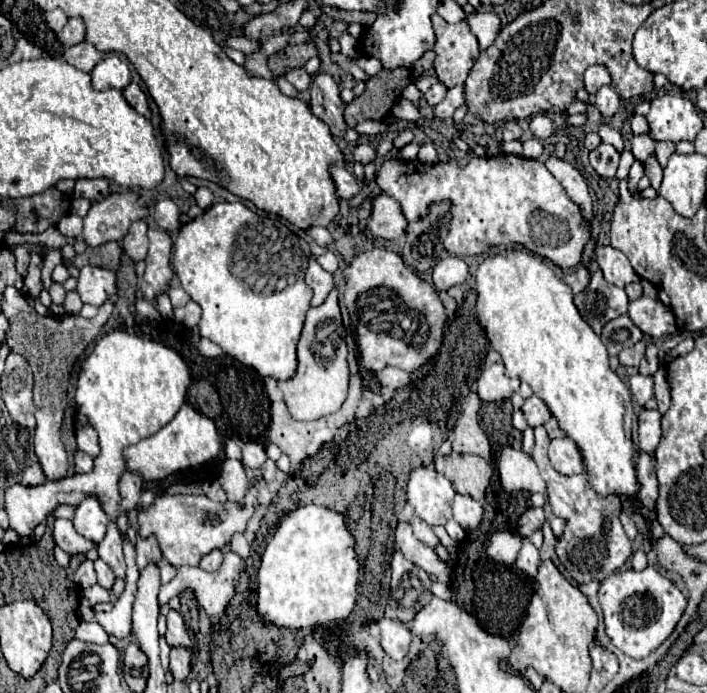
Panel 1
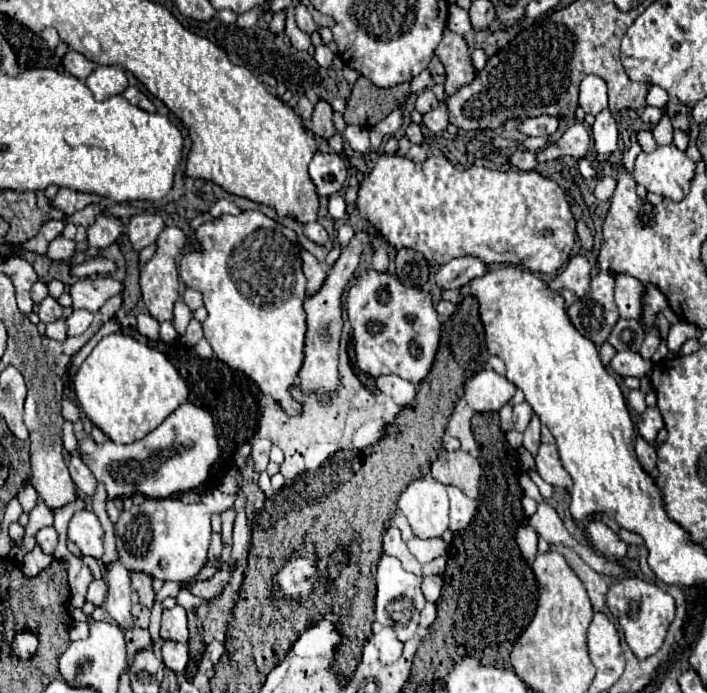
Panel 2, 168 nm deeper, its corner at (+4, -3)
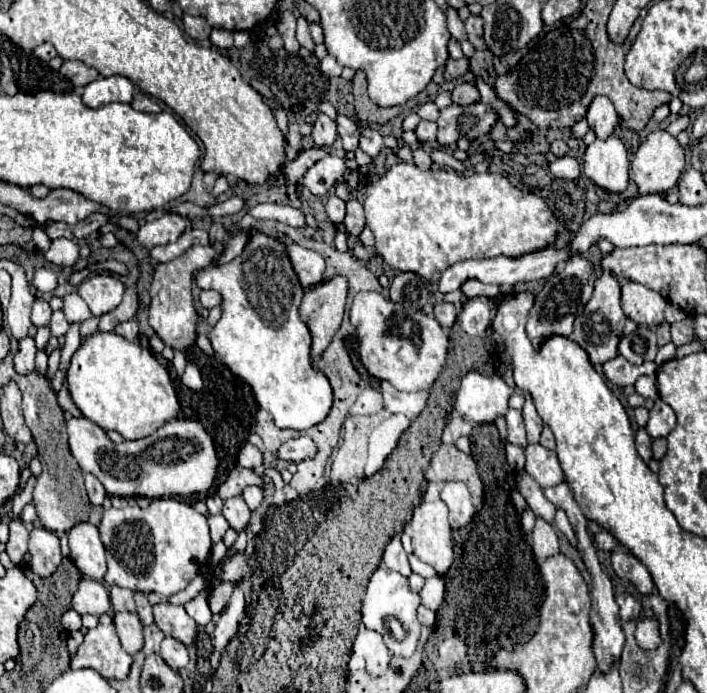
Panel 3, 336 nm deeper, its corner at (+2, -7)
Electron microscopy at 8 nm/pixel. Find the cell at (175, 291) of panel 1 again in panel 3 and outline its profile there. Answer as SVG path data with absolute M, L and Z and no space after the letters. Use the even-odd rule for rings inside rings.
M204 290L202 294L200 294L200 302L202 302L202 306L204 308L214 308L214 306L218 306L220 302L222 302L222 298L220 298L220 294L216 294L216 290Z

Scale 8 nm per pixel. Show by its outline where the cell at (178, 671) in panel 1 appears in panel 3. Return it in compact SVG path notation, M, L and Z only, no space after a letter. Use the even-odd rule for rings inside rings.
M166 636L166 638L162 640L162 644L160 644L160 654L162 654L164 662L166 662L170 668L174 668L174 670L182 670L182 668L186 668L186 664L188 664L188 650L186 650L186 646L184 646L180 640L172 638L172 636Z

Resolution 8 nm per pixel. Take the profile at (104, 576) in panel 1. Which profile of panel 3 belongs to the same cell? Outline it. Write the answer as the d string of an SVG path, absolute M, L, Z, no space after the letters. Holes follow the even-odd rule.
M84 578L80 582L78 592L72 596L70 608L76 610L78 614L100 616L110 610L110 594L102 582L92 580L92 578Z

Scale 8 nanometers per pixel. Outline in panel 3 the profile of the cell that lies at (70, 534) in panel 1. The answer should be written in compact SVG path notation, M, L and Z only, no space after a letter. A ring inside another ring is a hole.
M40 526L30 532L28 552L30 552L28 566L40 578L52 576L56 572L56 568L60 566L60 562L62 562L58 536L52 534L46 528L40 528Z

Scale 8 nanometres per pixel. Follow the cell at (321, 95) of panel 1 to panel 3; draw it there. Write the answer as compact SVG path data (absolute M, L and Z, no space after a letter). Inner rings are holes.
M320 114L316 124L312 126L312 140L316 142L316 146L324 148L324 146L332 146L336 138L338 138L336 122L330 120L326 114Z

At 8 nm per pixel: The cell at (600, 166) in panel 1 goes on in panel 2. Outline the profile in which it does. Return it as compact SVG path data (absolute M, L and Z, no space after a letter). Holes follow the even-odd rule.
M584 156L584 158L578 162L578 168L580 168L580 174L582 174L584 178L596 178L596 174L598 174L596 162L594 162L592 158L588 158L588 156Z

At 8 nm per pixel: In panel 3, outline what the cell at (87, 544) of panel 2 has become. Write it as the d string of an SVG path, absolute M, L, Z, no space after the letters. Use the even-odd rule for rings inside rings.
M90 522L76 524L70 530L68 540L70 540L70 558L74 560L76 568L86 578L102 580L106 574L106 556L98 528Z

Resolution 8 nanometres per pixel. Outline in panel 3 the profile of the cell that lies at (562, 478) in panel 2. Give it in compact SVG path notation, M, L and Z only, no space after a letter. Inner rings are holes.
M528 444L526 452L526 472L544 488L556 486L564 480L564 472L560 468L556 452L544 448L542 444Z

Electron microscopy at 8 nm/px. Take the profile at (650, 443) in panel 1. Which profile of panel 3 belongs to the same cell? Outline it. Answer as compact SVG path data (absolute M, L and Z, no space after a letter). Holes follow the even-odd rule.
M656 400L654 408L650 410L650 420L646 424L646 430L652 438L658 438L658 436L668 436L672 432L672 428L676 426L676 414L674 410L662 402L662 400Z

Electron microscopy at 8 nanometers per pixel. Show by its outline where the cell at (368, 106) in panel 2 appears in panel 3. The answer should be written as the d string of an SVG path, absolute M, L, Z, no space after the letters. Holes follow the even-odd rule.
M362 70L356 72L356 76L352 78L352 92L354 92L354 100L356 100L356 118L362 124L386 124L388 120L392 120L398 114L404 114L406 110L410 110L414 106L416 100L410 100L402 106L392 106L392 108L380 108L376 106L366 92L366 74Z

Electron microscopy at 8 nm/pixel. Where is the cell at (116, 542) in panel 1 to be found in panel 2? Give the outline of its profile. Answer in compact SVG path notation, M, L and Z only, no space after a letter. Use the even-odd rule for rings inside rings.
M116 560L106 564L104 580L108 584L108 598L104 602L106 612L116 620L118 626L130 626L130 576L128 570Z

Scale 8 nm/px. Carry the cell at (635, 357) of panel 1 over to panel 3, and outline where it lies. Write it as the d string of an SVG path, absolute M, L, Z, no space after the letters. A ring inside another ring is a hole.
M616 356L612 360L608 360L602 370L606 374L606 378L616 384L616 386L628 386L628 384L634 384L638 376L642 374L648 374L648 376L654 376L656 374L656 364L654 362L644 362L642 366L634 366L630 364L624 356Z

